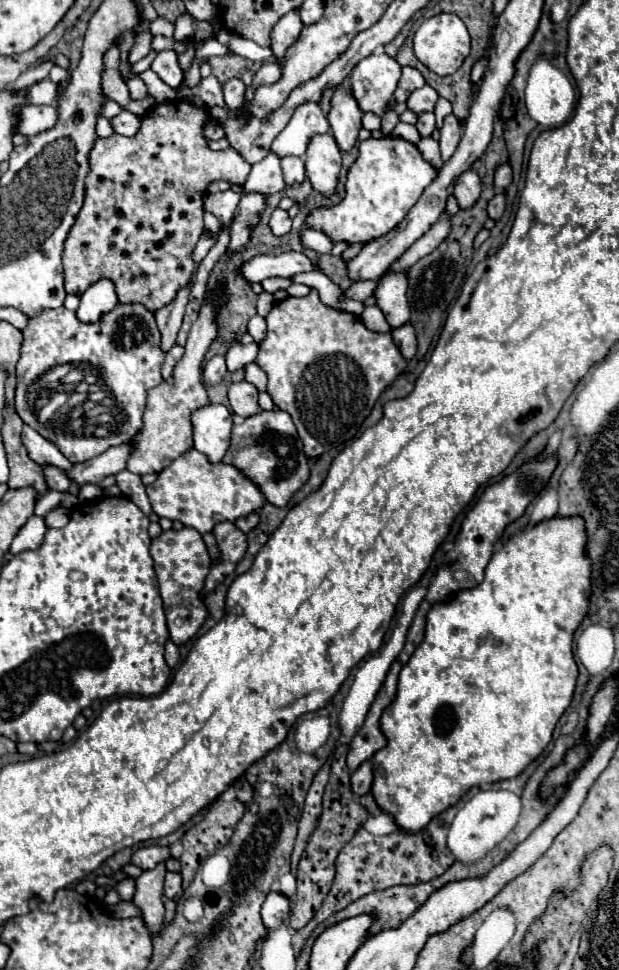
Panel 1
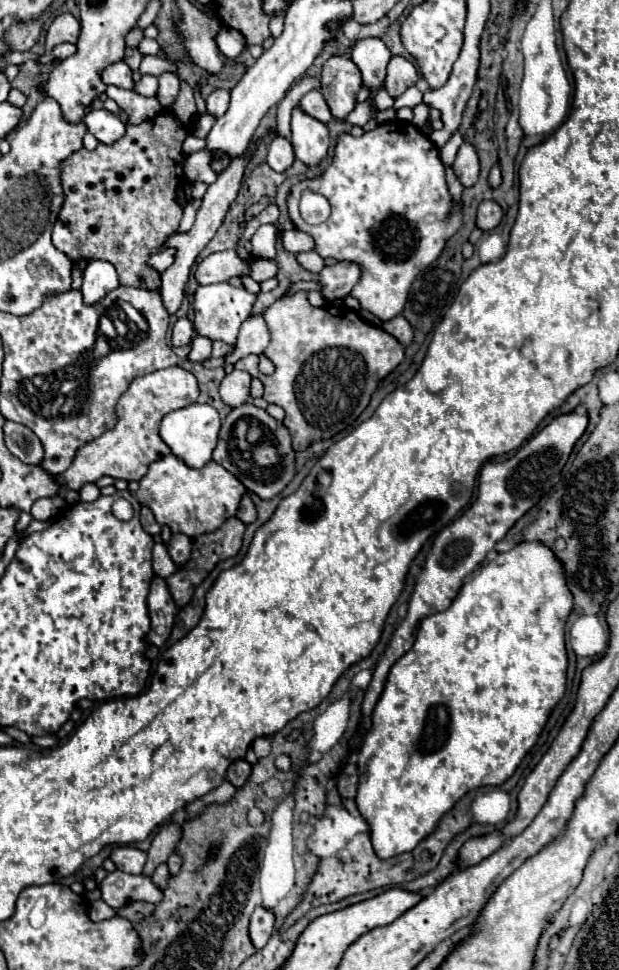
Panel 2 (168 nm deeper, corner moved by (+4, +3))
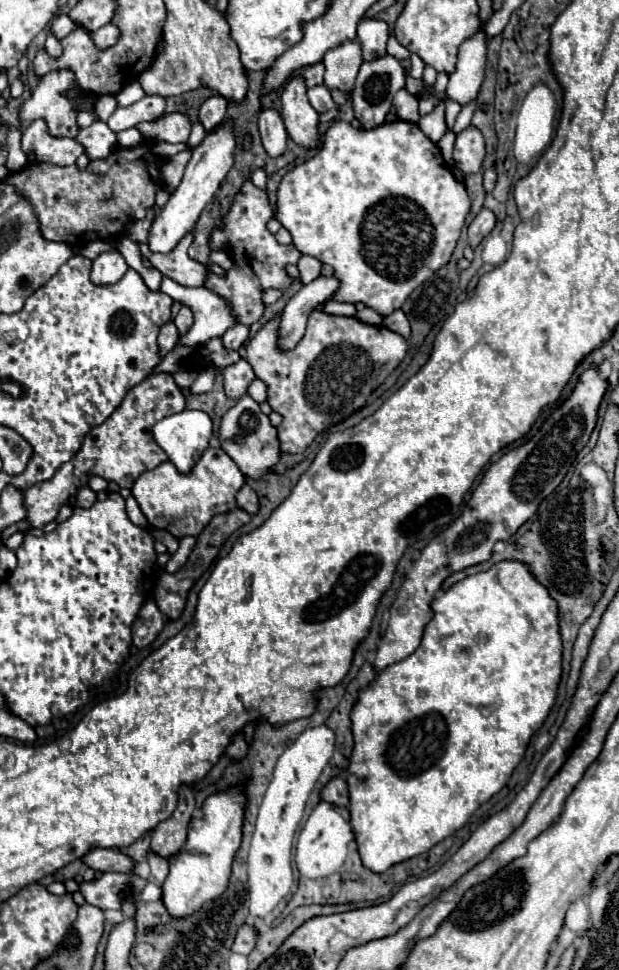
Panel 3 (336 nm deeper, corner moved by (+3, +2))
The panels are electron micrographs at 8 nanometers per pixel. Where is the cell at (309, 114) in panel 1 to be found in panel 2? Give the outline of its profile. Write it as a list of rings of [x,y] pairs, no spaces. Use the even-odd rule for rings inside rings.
[[[314,89],[314,91],[306,93],[306,95],[300,99],[298,105],[300,105],[308,115],[316,117],[316,119],[322,121],[322,123],[328,123],[328,121],[332,119],[330,107],[328,107],[326,99],[322,97],[322,91],[320,91],[320,89]]]

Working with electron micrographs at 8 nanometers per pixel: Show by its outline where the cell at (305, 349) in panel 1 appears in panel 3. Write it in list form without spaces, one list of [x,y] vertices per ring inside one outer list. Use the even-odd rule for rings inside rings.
[[[315,310],[295,350],[279,350],[279,314],[263,324],[247,346],[247,362],[267,384],[267,402],[283,416],[277,428],[281,450],[303,454],[315,436],[343,422],[365,406],[373,388],[401,364],[407,352],[403,336],[385,326],[369,326],[357,318],[333,316]]]

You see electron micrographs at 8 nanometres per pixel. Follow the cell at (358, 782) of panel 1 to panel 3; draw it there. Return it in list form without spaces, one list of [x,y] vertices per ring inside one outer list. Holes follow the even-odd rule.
[[[335,776],[333,780],[329,780],[329,784],[321,792],[321,798],[335,806],[347,806],[349,804],[349,788],[347,788],[345,778]]]

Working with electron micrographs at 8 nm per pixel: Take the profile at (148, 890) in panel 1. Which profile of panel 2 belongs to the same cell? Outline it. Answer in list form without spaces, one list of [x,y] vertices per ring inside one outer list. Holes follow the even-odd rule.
[[[170,821],[168,825],[164,825],[148,849],[144,875],[152,875],[152,871],[160,863],[166,863],[166,859],[176,851],[176,845],[180,843],[180,839],[182,839],[182,827],[176,821]]]

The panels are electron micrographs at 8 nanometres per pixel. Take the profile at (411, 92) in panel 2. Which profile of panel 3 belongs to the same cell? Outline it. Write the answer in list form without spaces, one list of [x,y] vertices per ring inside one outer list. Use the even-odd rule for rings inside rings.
[[[438,73],[435,85],[433,86],[433,90],[429,93],[421,96],[421,98],[426,99],[433,95],[444,94],[447,88],[449,76],[445,73]]]

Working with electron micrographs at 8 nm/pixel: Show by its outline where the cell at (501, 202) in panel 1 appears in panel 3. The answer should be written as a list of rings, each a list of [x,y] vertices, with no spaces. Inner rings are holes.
[[[483,208],[475,216],[475,220],[469,224],[469,244],[471,244],[471,248],[479,246],[479,242],[495,228],[495,222],[497,222],[495,214],[491,210],[487,210],[487,208]]]

